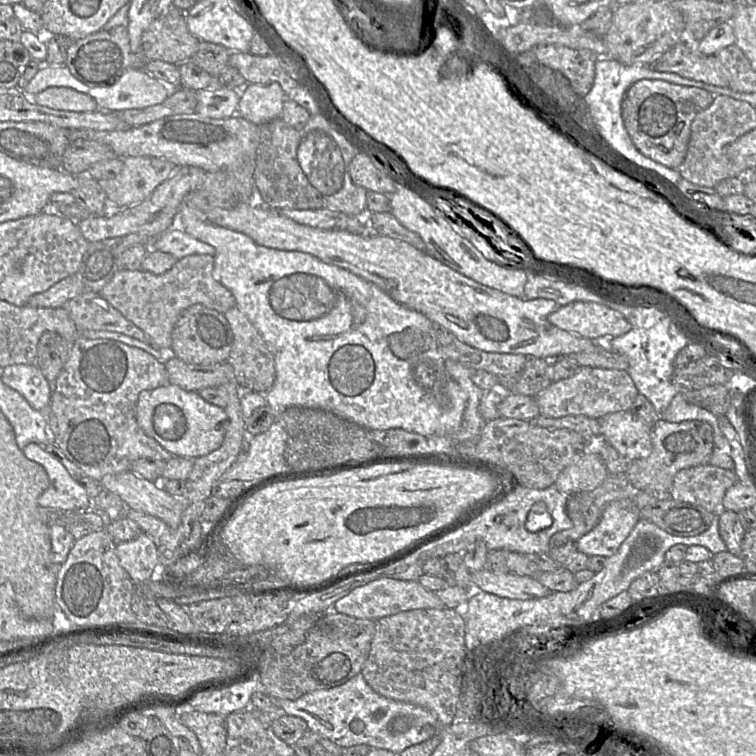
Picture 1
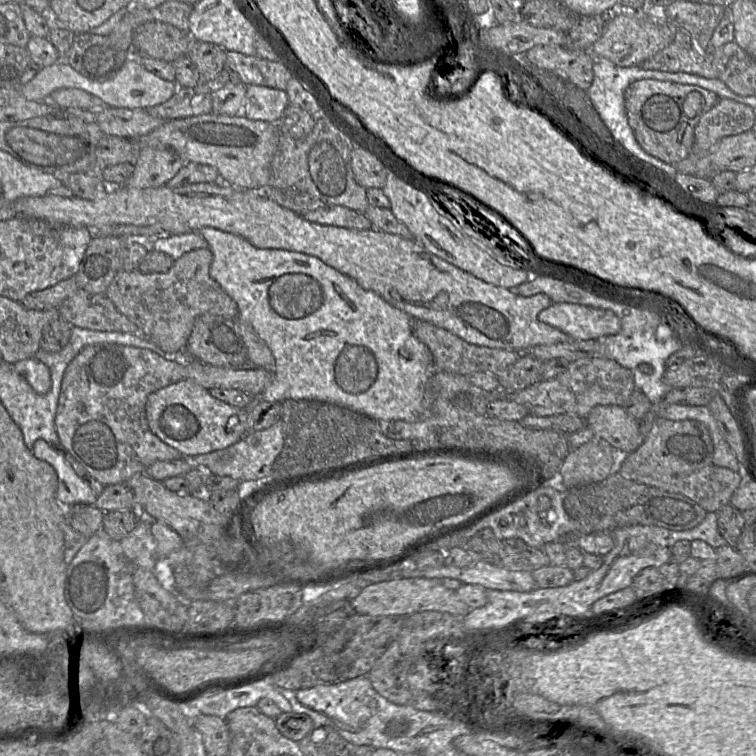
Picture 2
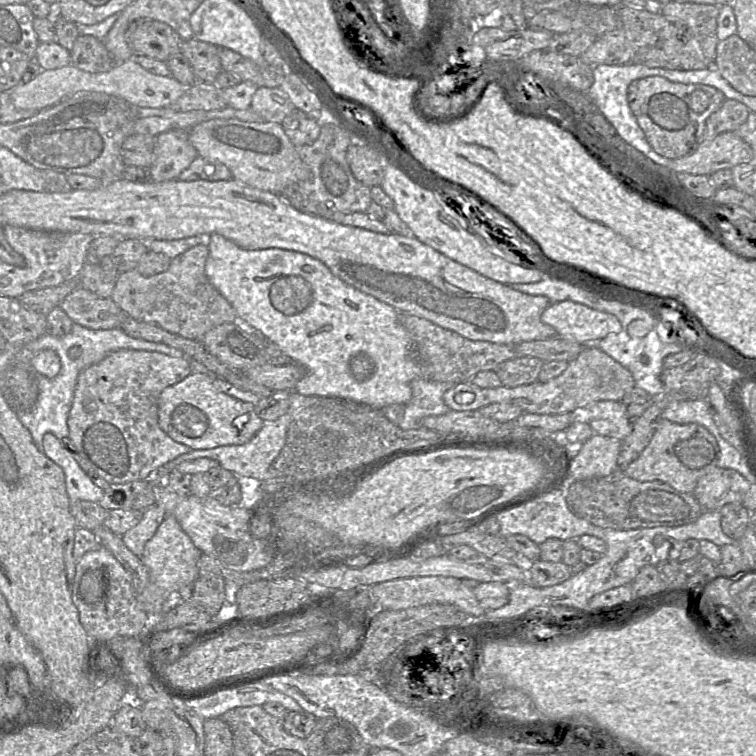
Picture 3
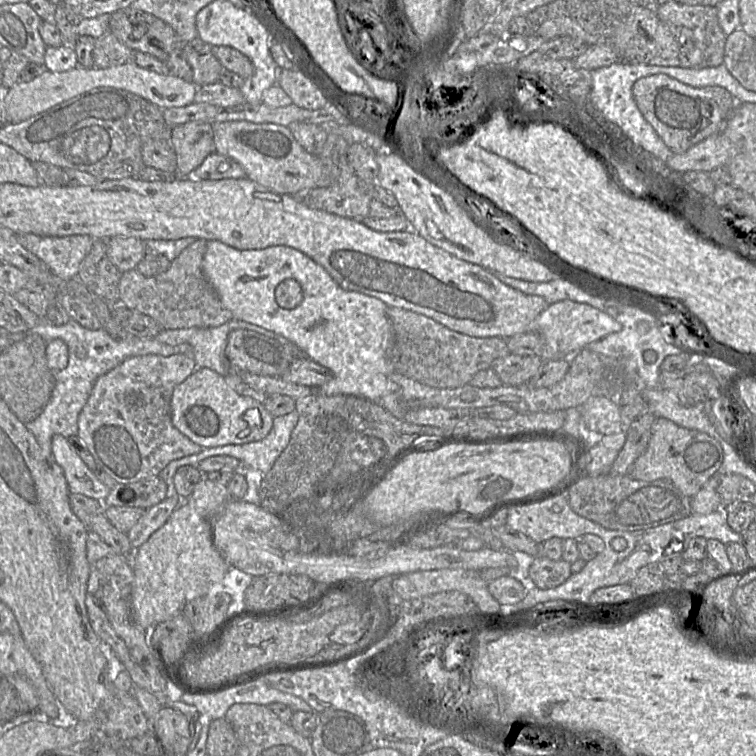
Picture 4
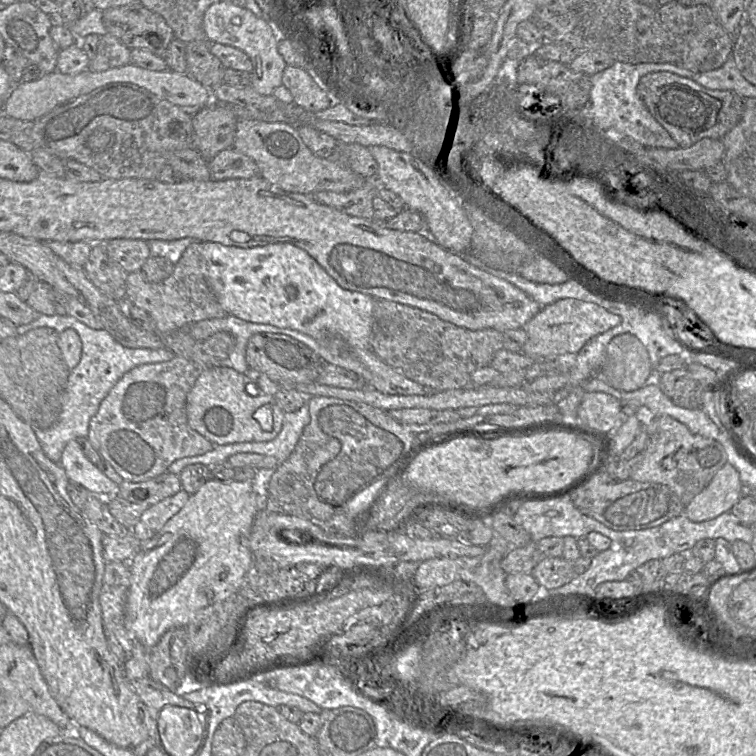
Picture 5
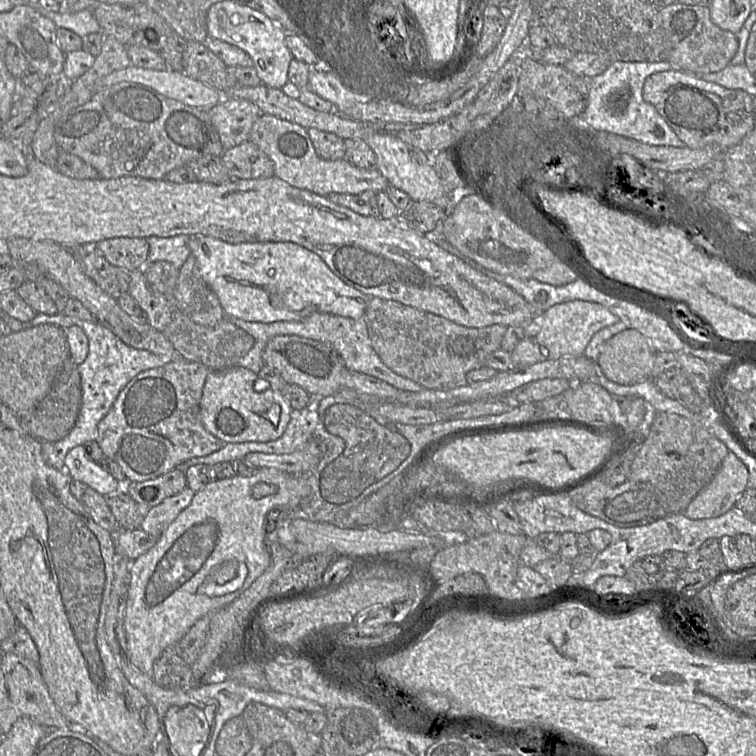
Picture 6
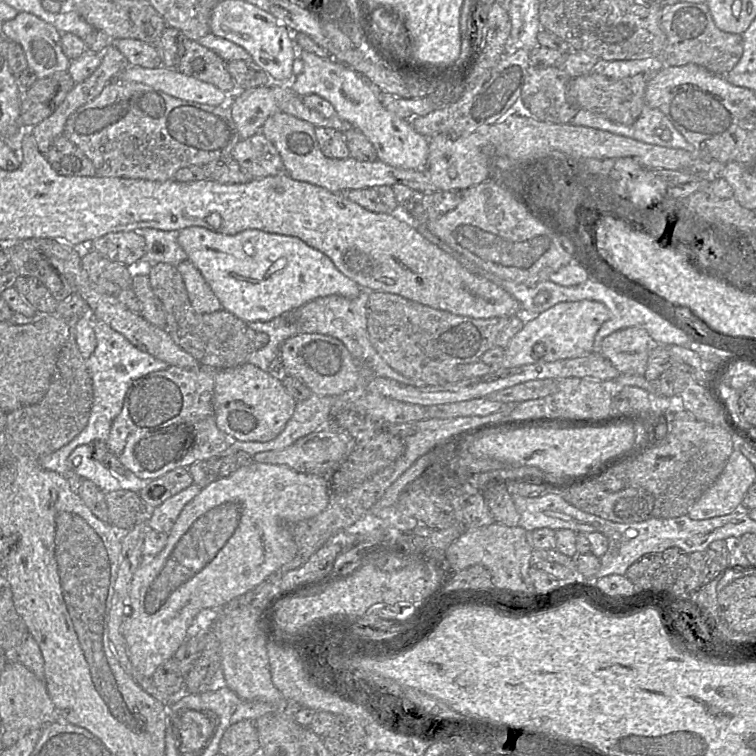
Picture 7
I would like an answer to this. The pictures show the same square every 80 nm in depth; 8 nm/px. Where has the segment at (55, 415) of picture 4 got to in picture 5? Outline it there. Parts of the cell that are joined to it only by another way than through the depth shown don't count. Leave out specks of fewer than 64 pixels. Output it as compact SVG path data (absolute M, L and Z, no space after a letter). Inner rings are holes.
M39 315L31 323L17 326L16 333L22 334L41 327L52 328L59 334L66 329L73 329L82 342L81 359L69 373L57 423L48 429L34 428L46 457L53 463L60 464L66 445L70 441L88 436L91 419L97 413L103 399L125 373L139 365L166 362L175 357L175 354L167 347L159 349L125 347L105 329L90 328L70 315Z

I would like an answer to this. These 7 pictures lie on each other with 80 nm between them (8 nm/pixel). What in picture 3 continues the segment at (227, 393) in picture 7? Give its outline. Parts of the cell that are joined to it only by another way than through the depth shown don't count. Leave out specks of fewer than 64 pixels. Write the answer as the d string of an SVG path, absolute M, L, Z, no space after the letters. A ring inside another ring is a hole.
M196 372L191 373L181 382L165 388L159 397L158 413L159 413L159 425L161 429L165 433L167 433L174 441L188 446L189 448L191 448L191 450L211 449L227 445L242 445L249 442L264 426L264 421L255 412L255 406L253 404L248 402L243 402L220 391L214 385L214 378L217 377L213 377L211 375L207 375L204 373L196 373Z

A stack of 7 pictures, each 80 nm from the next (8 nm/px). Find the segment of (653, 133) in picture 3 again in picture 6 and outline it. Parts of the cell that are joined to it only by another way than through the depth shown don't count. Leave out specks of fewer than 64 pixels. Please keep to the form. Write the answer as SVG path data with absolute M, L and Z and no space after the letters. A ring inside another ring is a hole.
M669 70L654 73L646 78L642 95L646 102L657 109L677 137L690 149L716 149L724 153L739 144L755 126L753 96L740 89L727 89L707 82L689 72Z

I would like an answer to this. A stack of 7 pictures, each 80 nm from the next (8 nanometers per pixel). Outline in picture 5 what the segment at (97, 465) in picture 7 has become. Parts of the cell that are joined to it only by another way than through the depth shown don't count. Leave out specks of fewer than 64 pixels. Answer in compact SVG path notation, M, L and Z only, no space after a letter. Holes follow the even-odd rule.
M70 441L66 445L60 465L70 482L83 486L94 495L99 495L103 499L107 495L117 495L119 485L103 474L84 455L77 441Z

